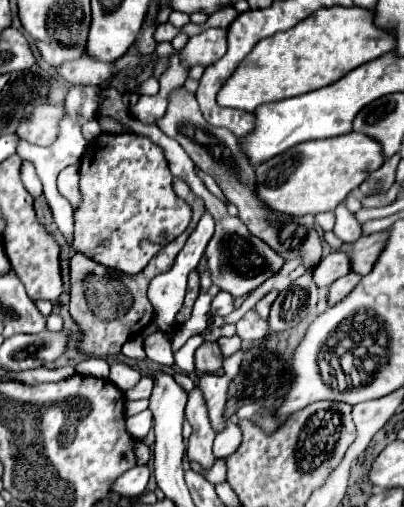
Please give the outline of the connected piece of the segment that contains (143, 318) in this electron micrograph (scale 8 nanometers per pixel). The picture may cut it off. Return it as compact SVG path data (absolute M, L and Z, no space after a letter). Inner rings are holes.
M174 178L174 192L192 206L192 212L194 212L192 222L186 228L186 232L182 232L178 238L174 238L170 244L166 244L148 262L148 266L142 272L138 272L136 276L128 276L128 274L122 274L122 272L116 272L116 270L108 270L108 268L92 262L88 256L78 254L78 252L72 256L72 260L70 260L70 282L72 282L72 288L70 288L70 316L76 320L76 324L82 330L82 346L80 346L82 354L88 354L88 356L120 354L122 344L128 338L140 334L152 322L152 304L146 296L148 284L156 274L166 272L168 268L172 268L176 254L180 252L186 238L196 228L200 216L206 210L204 204L202 204L202 198L192 196L192 192L190 192L190 188L184 180Z

